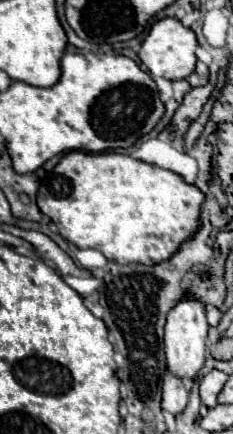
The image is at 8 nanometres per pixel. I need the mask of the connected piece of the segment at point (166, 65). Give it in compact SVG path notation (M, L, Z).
M162 18L162 20L152 24L148 36L142 42L138 58L152 74L162 76L166 80L182 80L194 72L194 64L196 64L194 50L196 50L196 46L198 46L196 34L190 28L182 26L176 18Z

